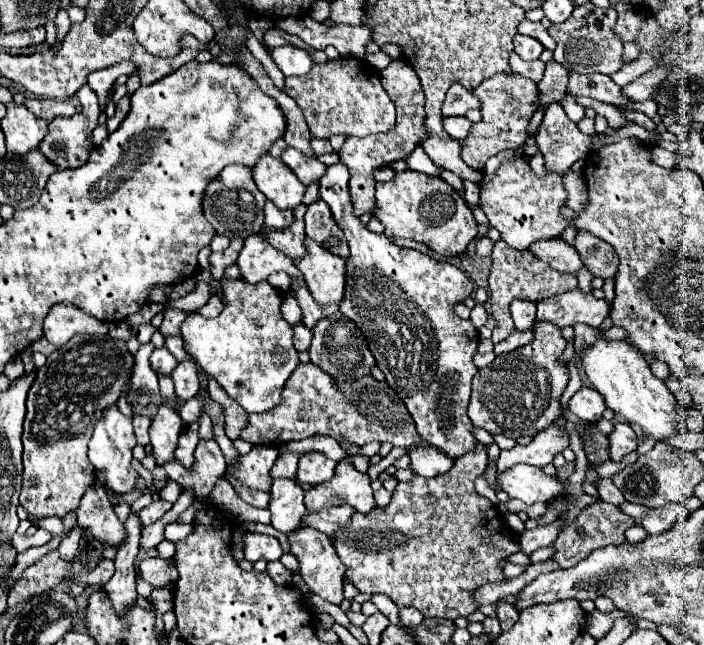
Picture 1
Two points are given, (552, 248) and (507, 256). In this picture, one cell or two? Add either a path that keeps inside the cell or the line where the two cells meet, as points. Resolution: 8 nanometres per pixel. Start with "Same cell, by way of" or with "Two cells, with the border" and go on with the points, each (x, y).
Two cells, with the border (527, 250), (531, 255), (548, 263), (557, 271), (576, 274)

